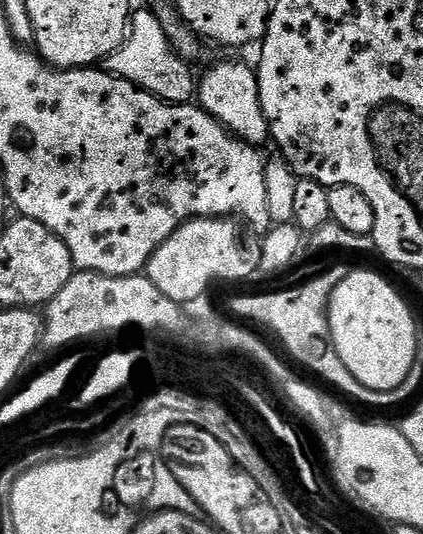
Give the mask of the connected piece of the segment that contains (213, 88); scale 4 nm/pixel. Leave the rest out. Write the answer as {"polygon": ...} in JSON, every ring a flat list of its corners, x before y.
{"polygon":[[219,62,215,67,212,68,211,71,208,72,204,78,200,77,197,82,197,102,198,105,204,110,205,113,213,115,219,123,222,124,224,128,230,130,232,134,235,135,236,138,243,139,244,142,247,142,250,146,254,146,256,148,262,147,262,142,265,143,269,138,269,131,267,129,267,121,265,120,265,112,261,108,261,96,259,95,259,76,258,73,254,69,251,70,246,66,243,62]]}

